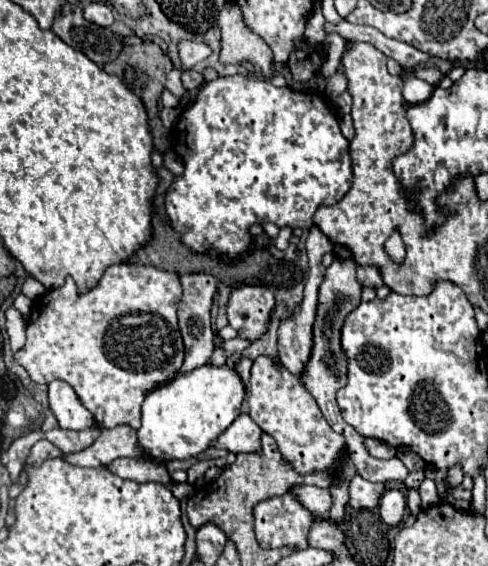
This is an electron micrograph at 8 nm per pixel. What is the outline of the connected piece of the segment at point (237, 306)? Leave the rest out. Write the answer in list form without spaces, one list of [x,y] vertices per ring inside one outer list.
[[[236,287],[228,301],[228,323],[238,331],[238,337],[258,341],[268,331],[272,309],[274,291],[270,287]]]

